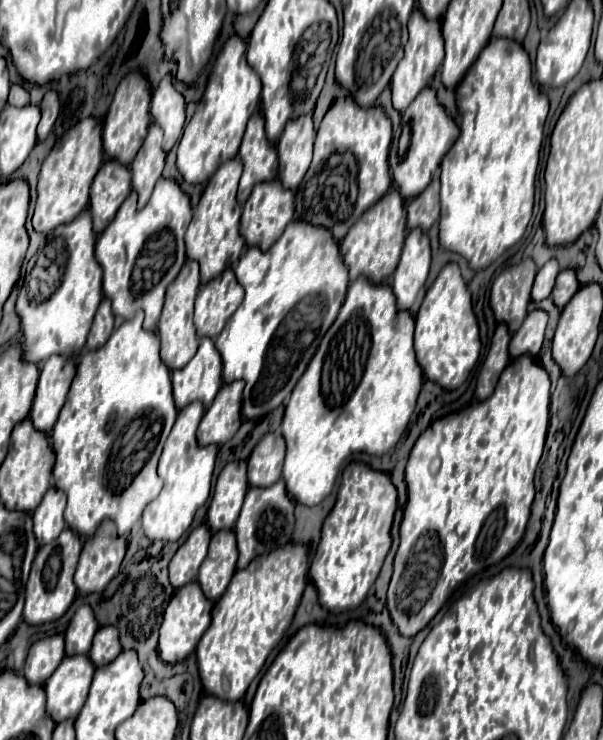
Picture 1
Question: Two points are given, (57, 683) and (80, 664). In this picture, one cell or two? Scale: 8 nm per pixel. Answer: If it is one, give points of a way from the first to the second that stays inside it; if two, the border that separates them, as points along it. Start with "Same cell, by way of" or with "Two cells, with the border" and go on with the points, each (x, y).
Same cell, by way of (66, 667)

